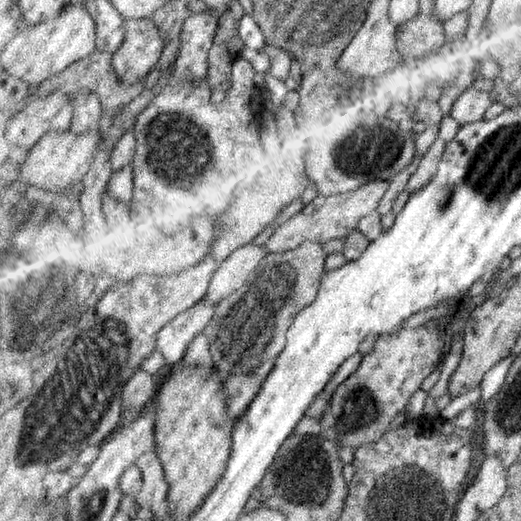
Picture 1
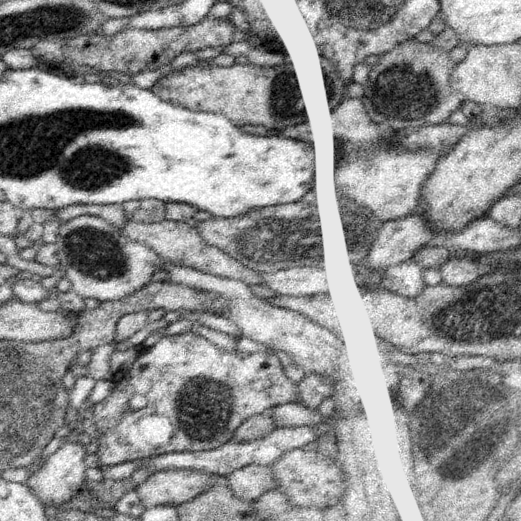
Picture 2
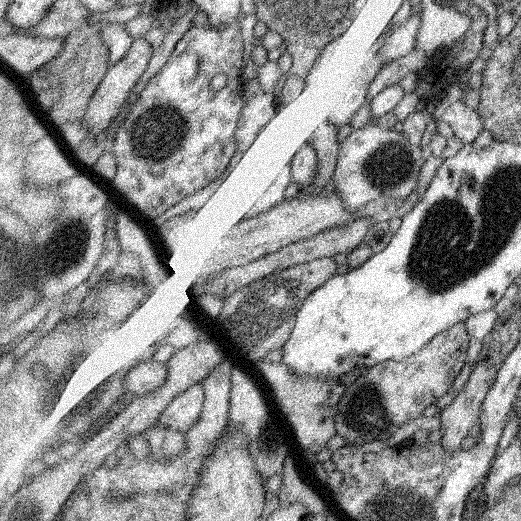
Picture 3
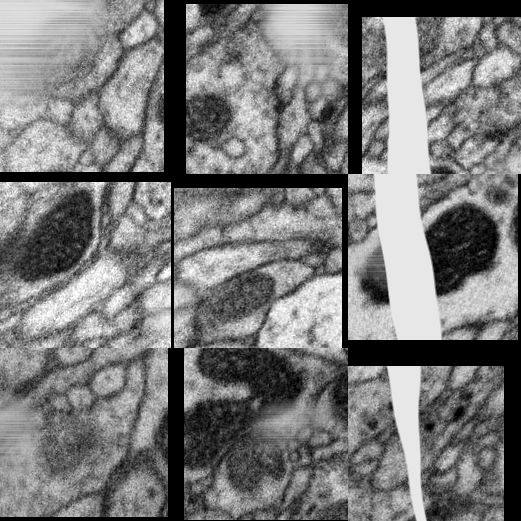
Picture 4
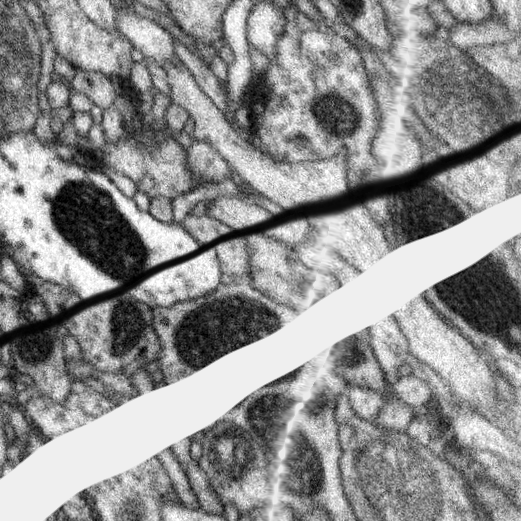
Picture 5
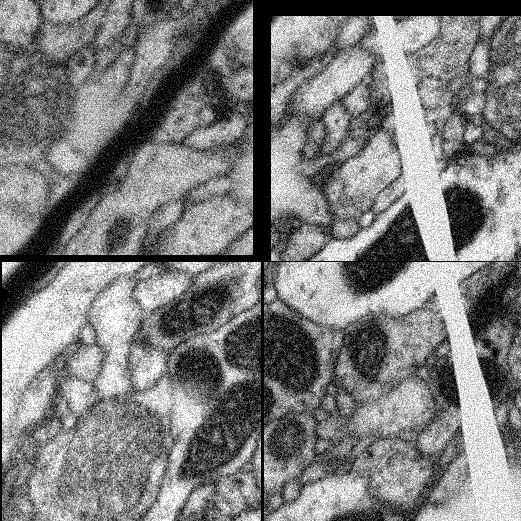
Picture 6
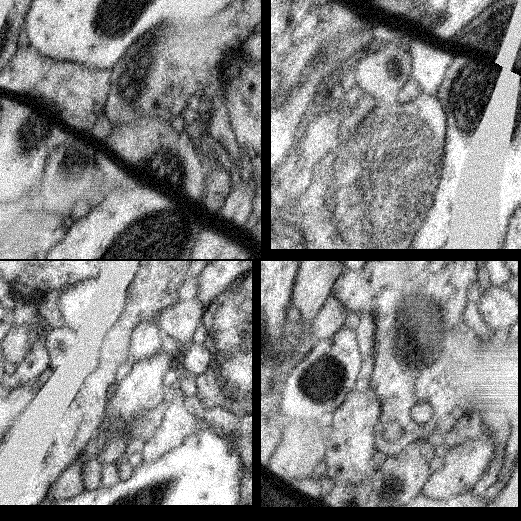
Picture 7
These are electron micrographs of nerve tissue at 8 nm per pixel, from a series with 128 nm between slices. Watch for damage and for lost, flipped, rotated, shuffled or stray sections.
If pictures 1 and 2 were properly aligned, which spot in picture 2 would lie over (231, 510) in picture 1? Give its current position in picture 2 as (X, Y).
(487, 117)

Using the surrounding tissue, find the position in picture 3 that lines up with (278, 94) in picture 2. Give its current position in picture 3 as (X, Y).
(369, 413)

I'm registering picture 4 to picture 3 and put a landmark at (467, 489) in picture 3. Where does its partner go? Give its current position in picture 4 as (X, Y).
(401, 520)

